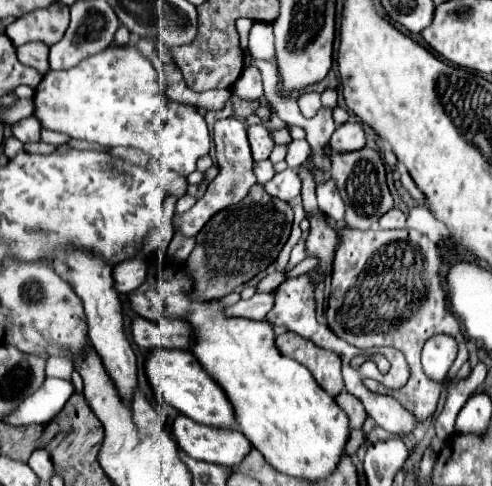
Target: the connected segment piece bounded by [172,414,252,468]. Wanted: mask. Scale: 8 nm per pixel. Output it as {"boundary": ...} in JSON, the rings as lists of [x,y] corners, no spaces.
{"boundary":[[[180,414],[172,424],[178,446],[194,460],[236,468],[252,450],[252,442],[238,430],[220,430]]]}

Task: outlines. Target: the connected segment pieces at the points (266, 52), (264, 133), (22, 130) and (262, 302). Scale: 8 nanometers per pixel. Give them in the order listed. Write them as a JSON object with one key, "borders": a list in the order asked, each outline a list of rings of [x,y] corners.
{"borders":[[[[254,22],[248,36],[248,48],[254,54],[254,58],[260,60],[274,60],[274,34],[272,24],[266,22]]],[[[254,124],[248,128],[248,140],[250,140],[250,148],[252,148],[252,158],[258,160],[266,160],[274,148],[274,142],[270,138],[270,132],[262,126],[262,124]]],[[[32,114],[28,118],[22,118],[20,122],[16,122],[12,126],[12,132],[14,136],[20,140],[20,142],[40,142],[40,120]]],[[[258,292],[250,300],[240,300],[238,304],[226,308],[228,316],[240,316],[250,320],[264,320],[274,306],[274,292]]]]}

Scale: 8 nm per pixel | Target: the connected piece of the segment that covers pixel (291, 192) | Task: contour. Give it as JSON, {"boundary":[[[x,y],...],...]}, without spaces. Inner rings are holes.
{"boundary":[[[286,168],[284,172],[276,174],[266,186],[270,196],[274,198],[280,198],[280,200],[292,200],[296,196],[300,196],[300,190],[302,190],[302,180],[298,176],[298,172],[294,172],[292,168]]]}

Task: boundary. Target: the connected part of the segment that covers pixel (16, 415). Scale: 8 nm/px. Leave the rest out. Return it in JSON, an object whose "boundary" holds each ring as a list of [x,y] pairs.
{"boundary":[[[46,378],[42,386],[32,396],[24,398],[10,414],[6,414],[2,422],[10,426],[50,422],[72,394],[72,382],[66,382],[62,378]]]}

